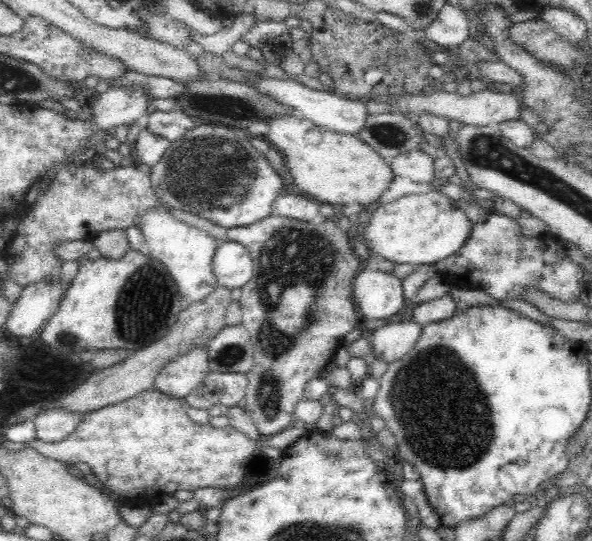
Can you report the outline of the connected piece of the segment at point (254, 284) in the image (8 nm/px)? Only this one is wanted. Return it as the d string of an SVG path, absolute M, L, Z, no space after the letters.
M269 215L262 220L256 221L251 225L228 228L228 238L235 240L240 244L245 245L249 249L249 253L253 258L252 264L254 267L254 274L251 279L247 281L242 287L242 294L240 296L240 306L243 312L242 324L247 329L254 348L253 367L247 372L248 387L246 389L245 403L249 416L252 418L255 427L258 429L260 435L271 435L279 433L283 429L290 427L291 419L295 411L295 407L299 401L304 400L304 389L311 379L318 378L321 371L331 362L333 357L333 350L345 344L344 336L357 328L357 318L359 312L356 304L352 299L352 285L354 277L360 272L359 261L361 257L355 255L352 247L352 241L348 239L346 232L341 230L337 224L331 222L330 219L320 219L311 222L304 222L294 220L288 217Z

